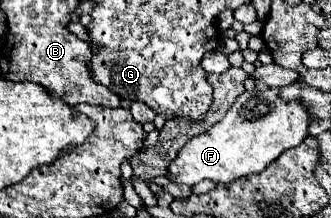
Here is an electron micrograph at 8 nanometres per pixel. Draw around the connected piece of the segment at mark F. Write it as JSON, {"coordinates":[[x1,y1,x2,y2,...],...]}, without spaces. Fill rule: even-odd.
{"coordinates":[[279,89,265,93,245,91,229,107,225,117,207,133,197,135,185,143,179,155,169,165,169,181,195,185,203,179,213,183,231,183,239,177,261,173,271,161,291,147,297,147,307,137,309,113,301,103,285,103,279,99]]}

